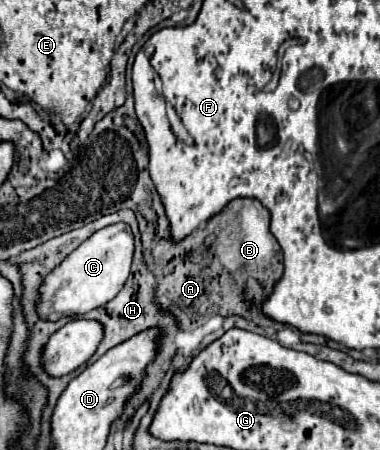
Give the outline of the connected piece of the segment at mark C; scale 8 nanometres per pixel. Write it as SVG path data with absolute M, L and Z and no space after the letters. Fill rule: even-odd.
M126 223L108 225L88 237L74 253L54 267L40 283L36 313L42 321L58 321L62 317L80 317L96 307L106 305L118 295L130 275L134 253L134 237Z

